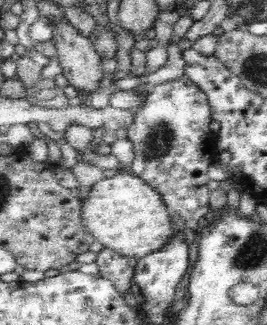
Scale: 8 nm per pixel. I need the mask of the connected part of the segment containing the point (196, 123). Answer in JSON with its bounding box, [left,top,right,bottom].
[126,72,218,231]

